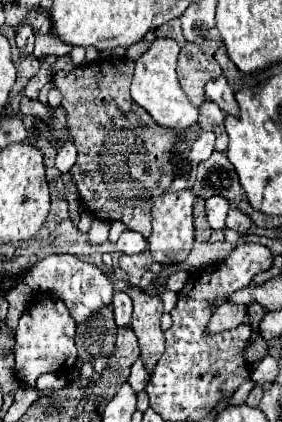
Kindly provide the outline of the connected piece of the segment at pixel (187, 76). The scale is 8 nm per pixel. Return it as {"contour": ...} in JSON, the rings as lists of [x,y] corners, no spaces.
{"contour":[[[208,38],[204,44],[186,44],[178,56],[178,78],[188,100],[194,106],[204,102],[204,86],[208,80],[222,74],[220,64],[214,60],[214,52],[222,46],[222,40]]]}

